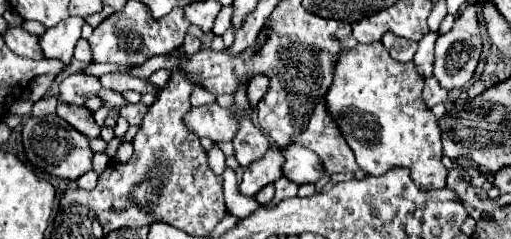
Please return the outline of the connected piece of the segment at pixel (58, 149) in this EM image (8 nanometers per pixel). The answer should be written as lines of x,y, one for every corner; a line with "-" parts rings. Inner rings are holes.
44,115
44,117
30,117
22,127
22,145
26,159
40,171
48,175
56,175
62,179
78,179
86,171
92,169
92,151
90,141
74,131
70,123
60,119
58,115

